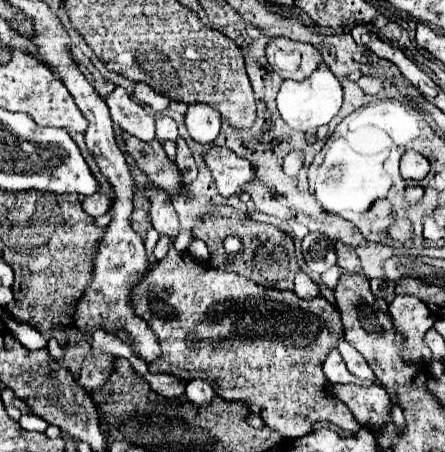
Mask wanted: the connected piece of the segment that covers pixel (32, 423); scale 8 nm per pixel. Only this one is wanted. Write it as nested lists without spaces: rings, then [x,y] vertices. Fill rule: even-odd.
[[[23,414],[19,422],[23,424],[25,430],[39,430],[39,432],[45,432],[45,428],[47,428],[47,422],[45,422],[41,416],[35,416],[35,414]]]

